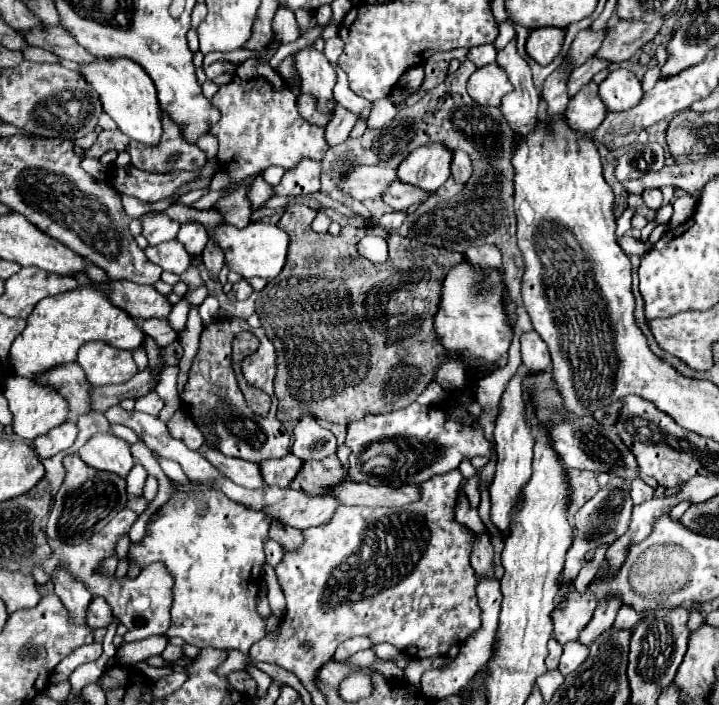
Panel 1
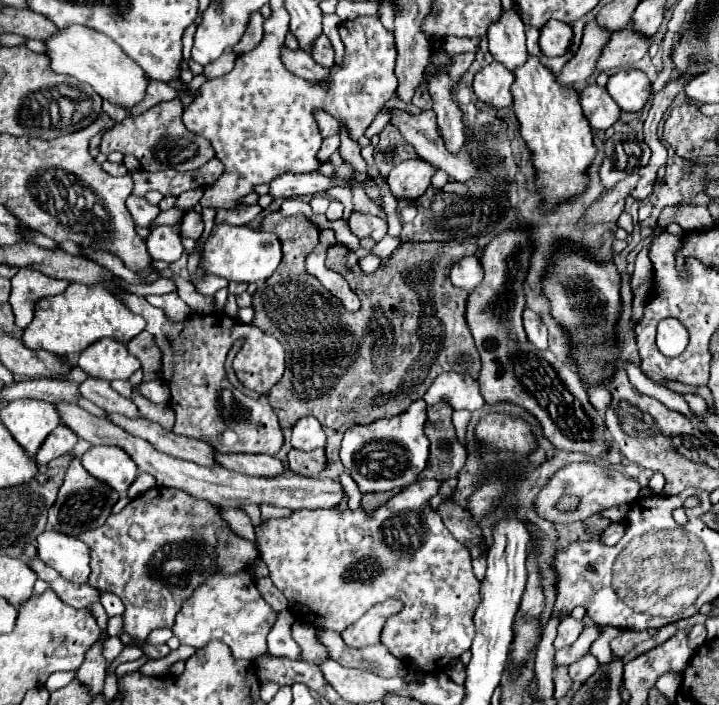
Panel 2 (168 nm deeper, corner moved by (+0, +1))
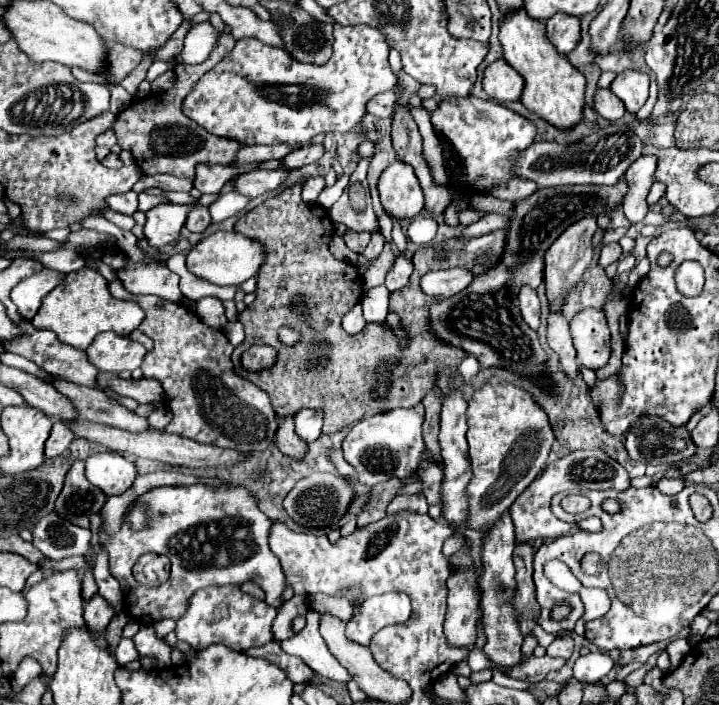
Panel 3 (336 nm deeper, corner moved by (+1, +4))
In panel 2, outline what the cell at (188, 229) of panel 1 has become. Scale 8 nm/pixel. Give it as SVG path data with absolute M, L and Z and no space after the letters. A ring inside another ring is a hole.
M191 210L183 216L181 226L179 226L179 234L181 238L191 238L191 240L199 240L199 236L203 234L203 220L201 214Z

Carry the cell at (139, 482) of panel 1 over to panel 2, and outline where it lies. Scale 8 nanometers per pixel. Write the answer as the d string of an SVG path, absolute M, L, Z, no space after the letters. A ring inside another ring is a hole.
M139 472L137 478L135 478L135 482L133 482L133 486L129 486L127 496L129 496L129 498L137 498L137 496L141 496L143 492L147 492L147 490L153 488L153 486L155 486L155 478L151 478L151 474Z

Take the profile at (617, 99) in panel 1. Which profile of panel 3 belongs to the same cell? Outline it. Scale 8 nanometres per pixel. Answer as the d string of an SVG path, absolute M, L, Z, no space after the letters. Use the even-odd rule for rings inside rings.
M624 71L612 81L610 89L626 105L626 111L636 113L648 99L648 75L642 71Z

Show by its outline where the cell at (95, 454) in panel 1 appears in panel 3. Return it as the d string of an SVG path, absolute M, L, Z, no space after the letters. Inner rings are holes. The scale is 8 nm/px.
M96 453L86 459L86 479L104 495L120 495L134 483L136 465L120 453Z

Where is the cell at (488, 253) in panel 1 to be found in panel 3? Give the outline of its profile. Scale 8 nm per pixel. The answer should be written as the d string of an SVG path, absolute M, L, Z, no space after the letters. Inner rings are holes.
M446 269L446 271L430 271L420 279L420 289L424 295L434 299L448 299L460 291L464 291L472 283L470 271L464 269Z

